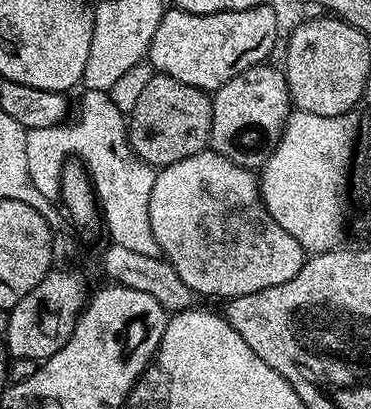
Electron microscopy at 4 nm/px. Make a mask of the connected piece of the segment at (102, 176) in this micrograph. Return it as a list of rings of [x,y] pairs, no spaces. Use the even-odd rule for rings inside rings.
[[[90,90],[84,93],[71,124],[61,125],[52,134],[51,152],[45,153],[43,160],[37,158],[29,160],[31,182],[37,190],[45,194],[46,198],[54,201],[60,195],[60,169],[56,166],[62,165],[65,158],[74,154],[90,171],[98,201],[101,203],[102,215],[104,217],[107,215],[107,226],[111,230],[110,239],[125,246],[125,250],[137,250],[137,254],[160,255],[159,246],[151,236],[147,213],[156,169],[148,166],[137,155],[129,135],[129,124],[125,119],[125,113],[112,102],[110,95],[107,92]]]

